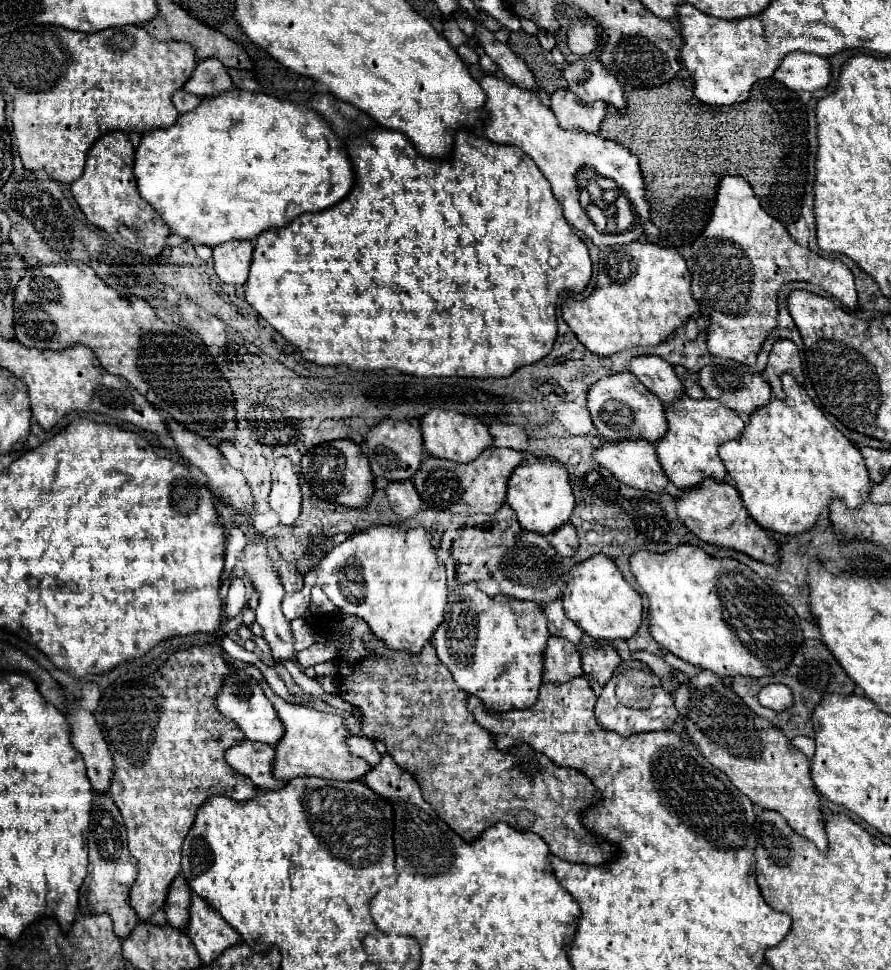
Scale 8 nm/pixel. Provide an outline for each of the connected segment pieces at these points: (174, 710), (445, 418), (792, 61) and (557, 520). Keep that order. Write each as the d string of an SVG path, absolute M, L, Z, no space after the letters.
M214 640L202 648L192 646L172 654L156 674L104 694L94 714L116 766L110 796L122 814L130 852L138 864L138 878L130 892L130 904L136 910L140 922L148 922L150 916L164 906L170 884L180 874L182 842L194 824L198 808L212 796L228 796L236 802L248 802L252 796L256 796L256 786L252 780L240 776L234 770L230 778L230 766L224 758L228 748L244 740L244 732L236 728L238 724L226 716L220 716L214 704L220 686L228 676L230 666L222 656L222 640Z
M432 410L424 420L420 420L420 430L424 436L424 448L430 456L452 460L458 464L468 464L476 460L486 448L494 444L488 428L474 416L464 416L452 410Z
M792 52L776 70L774 78L792 90L822 90L830 84L832 68L826 58L808 52Z
M526 460L520 464L508 482L508 504L518 514L518 522L524 530L542 536L552 534L570 522L574 510L574 494L566 476L566 470L556 460Z

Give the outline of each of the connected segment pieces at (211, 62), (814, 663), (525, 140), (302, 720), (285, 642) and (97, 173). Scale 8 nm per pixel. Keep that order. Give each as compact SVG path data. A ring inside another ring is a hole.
M208 58L198 62L194 74L184 84L186 92L192 92L196 96L216 96L220 92L226 92L232 88L232 78L226 72L226 68L216 58Z
M810 640L808 646L802 646L802 654L798 654L784 672L778 672L778 674L772 674L772 676L766 676L766 678L760 678L760 680L748 680L746 676L736 676L734 682L732 682L732 690L744 700L744 704L748 704L758 716L768 720L772 726L780 728L788 738L796 738L796 736L814 738L814 734L816 734L814 732L814 720L812 720L814 708L828 694L842 694L842 696L854 694L856 684L844 672L844 668L832 656L832 652L826 648L824 642ZM766 684L786 684L794 692L794 706L790 710L786 710L786 712L772 712L772 710L760 706L760 702L758 702L758 692L760 690L758 688L762 688Z
M480 72L478 82L488 96L486 100L488 118L484 122L484 136L496 144L506 144L506 146L514 144L536 162L540 172L552 184L554 196L564 210L564 218L574 230L580 230L582 234L586 234L596 246L622 244L622 234L602 234L596 230L590 218L584 218L586 210L580 206L578 194L582 188L586 188L586 174L614 180L618 188L626 194L626 198L634 204L640 220L642 222L650 220L652 206L646 198L646 182L640 170L640 162L630 150L622 148L616 142L604 140L602 136L584 136L582 132L568 132L564 128L558 128L558 120L554 112L546 108L534 92L522 90L518 86L512 86L506 80L488 76L484 72Z
M266 681L259 682L266 697L274 704L280 720L284 722L286 734L276 744L276 760L274 760L274 776L282 782L288 782L298 776L316 776L324 780L360 780L364 778L372 766L354 756L348 750L348 732L342 726L342 718L330 712L318 712L318 710L308 710L306 706L294 706L288 704L286 700L276 696Z
M248 528L246 536L248 536L248 544L246 544L246 552L242 556L242 562L244 562L244 568L250 576L250 580L252 580L252 588L260 594L260 604L256 608L256 622L262 626L262 638L268 642L268 646L272 650L272 660L280 664L280 662L294 658L294 636L292 636L290 622L284 618L284 614L280 610L284 588L278 582L276 570L272 568L272 562L274 562L274 556L276 556L276 552L274 552L276 546L274 546L272 540L264 538L254 528Z
M108 132L90 148L84 174L72 184L72 196L88 222L108 232L120 246L140 252L150 260L162 256L170 228L138 194L134 176L134 146L124 132Z

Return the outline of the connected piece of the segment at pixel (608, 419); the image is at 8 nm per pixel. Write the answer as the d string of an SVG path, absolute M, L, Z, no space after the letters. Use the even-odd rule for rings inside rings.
M620 372L596 382L592 390L588 390L588 412L592 414L598 434L610 442L642 438L654 444L664 438L668 430L664 404L660 398L652 396L652 392L648 392L632 372Z

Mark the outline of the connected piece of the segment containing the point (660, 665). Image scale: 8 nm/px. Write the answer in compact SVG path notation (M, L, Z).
M632 652L630 658L632 658L632 660L640 660L642 664L646 664L646 666L662 680L664 690L670 692L670 694L672 694L676 688L680 688L680 684L686 684L686 682L688 682L684 672L672 668L670 664L666 664L666 662L664 662L660 656L656 656L656 654L650 654L650 652Z

